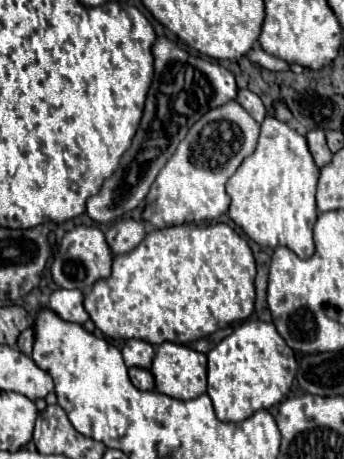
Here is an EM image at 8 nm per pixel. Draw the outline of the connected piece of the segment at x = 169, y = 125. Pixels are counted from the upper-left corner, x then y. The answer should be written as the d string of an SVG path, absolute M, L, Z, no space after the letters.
M158 37L152 45L154 55L154 81L148 89L144 115L140 127L132 139L132 147L122 155L122 161L112 177L108 177L102 189L86 201L86 213L98 223L108 223L124 217L124 213L136 209L150 185L154 183L158 171L176 151L178 143L186 137L188 129L210 109L220 107L236 97L234 75L218 63L190 55L186 49L178 47L166 37Z

